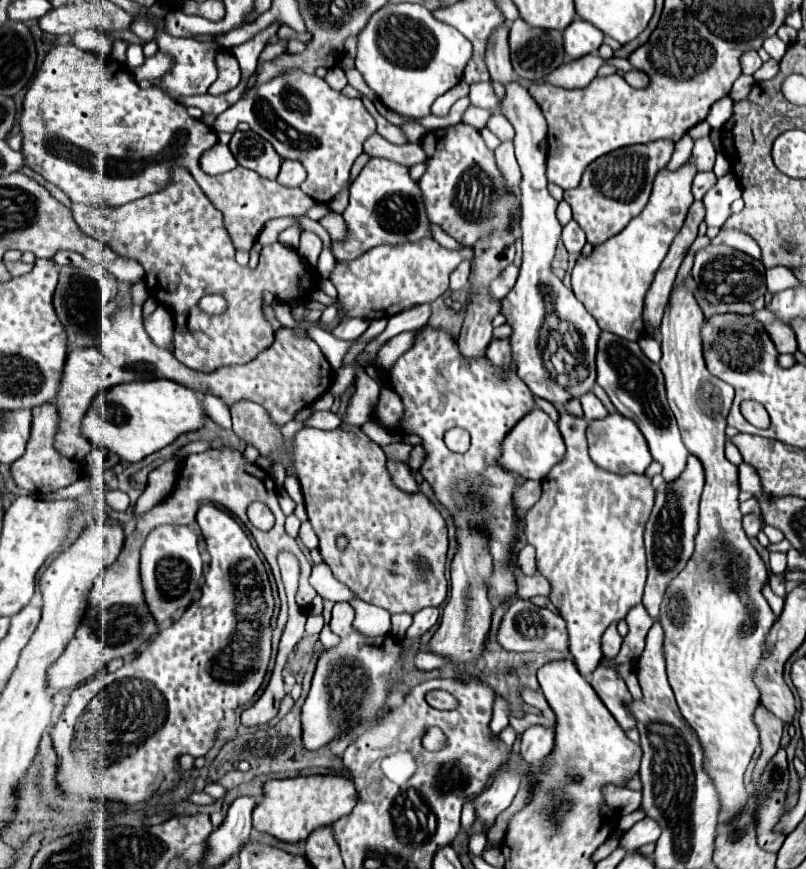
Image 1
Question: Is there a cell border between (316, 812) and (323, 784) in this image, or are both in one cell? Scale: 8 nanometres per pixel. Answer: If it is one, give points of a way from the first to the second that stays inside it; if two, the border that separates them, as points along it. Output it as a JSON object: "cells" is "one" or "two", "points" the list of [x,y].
{"cells":"one","points":[[322,798]]}

